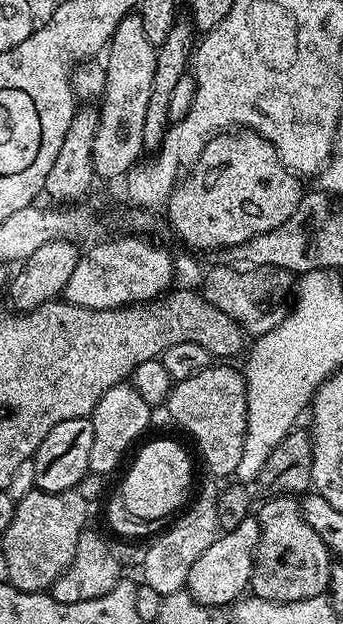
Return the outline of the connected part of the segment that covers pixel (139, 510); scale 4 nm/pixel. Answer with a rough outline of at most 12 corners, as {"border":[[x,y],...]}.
{"border":[[159,437],[138,446],[117,493],[162,522],[188,504],[191,457]]}

